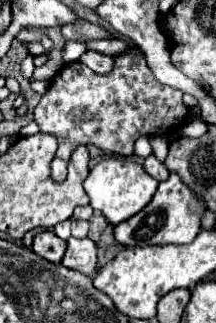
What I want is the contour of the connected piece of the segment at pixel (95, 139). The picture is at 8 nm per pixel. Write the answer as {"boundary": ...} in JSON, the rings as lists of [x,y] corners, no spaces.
{"boundary":[[[138,47],[118,55],[114,59],[114,69],[108,75],[98,75],[80,61],[64,65],[34,109],[34,121],[40,125],[40,131],[58,139],[58,149],[50,167],[50,175],[56,183],[66,179],[68,159],[78,145],[90,143],[104,151],[130,157],[134,155],[138,137],[172,135],[188,117],[190,107],[182,103],[182,91],[158,83]]]}

